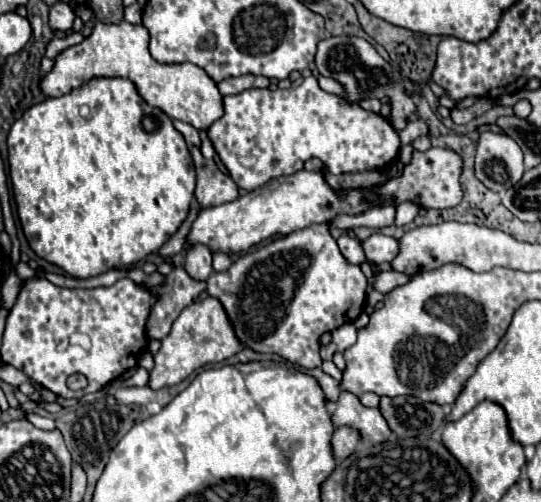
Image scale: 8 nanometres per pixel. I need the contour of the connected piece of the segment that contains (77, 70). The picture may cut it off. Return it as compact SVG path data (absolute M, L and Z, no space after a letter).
M95 24L91 34L83 38L81 44L69 46L57 54L55 66L49 74L39 80L39 88L45 96L61 96L79 88L83 82L93 76L111 78L121 76L129 78L139 96L151 104L161 108L169 118L177 118L181 122L191 124L197 130L207 130L219 116L223 116L223 96L217 90L217 84L195 64L159 64L149 54L149 32L141 24Z

